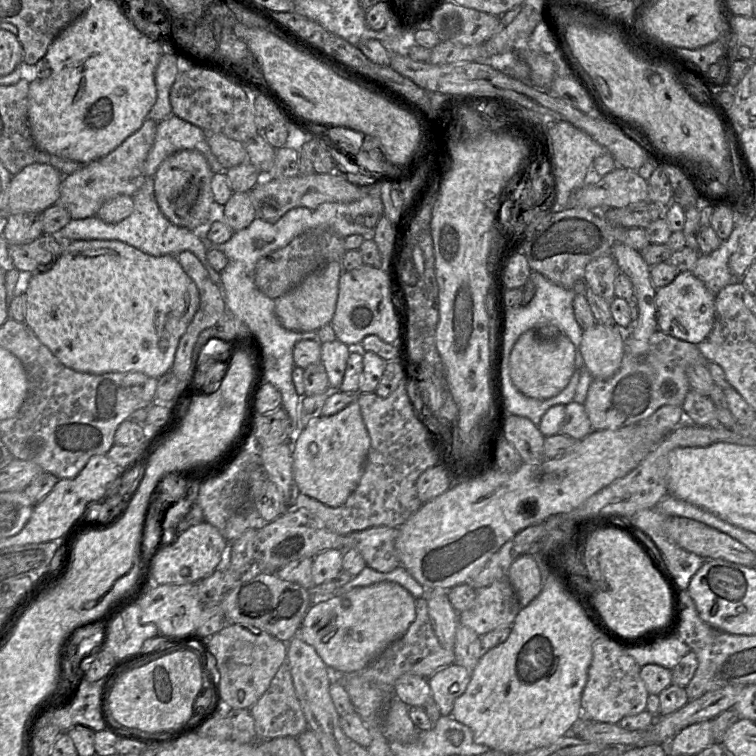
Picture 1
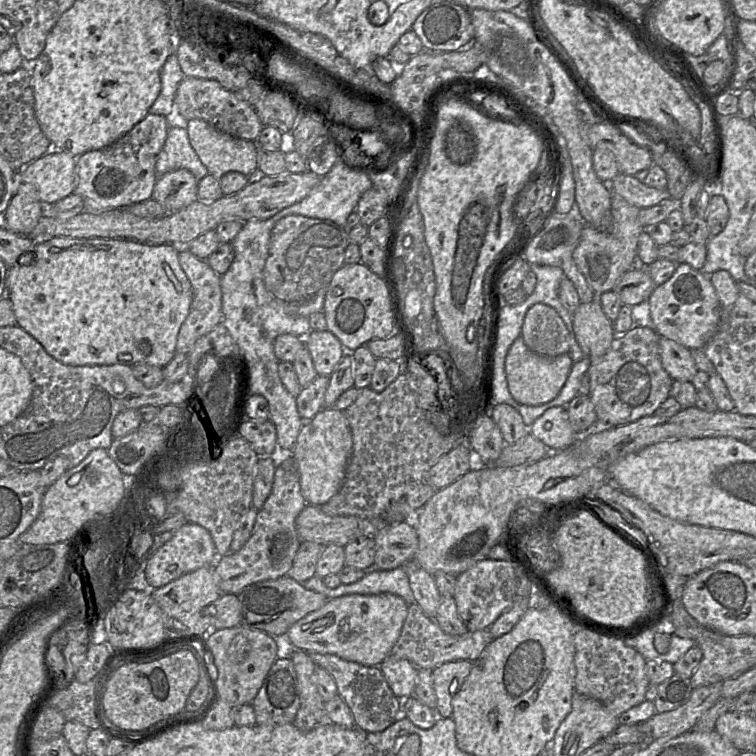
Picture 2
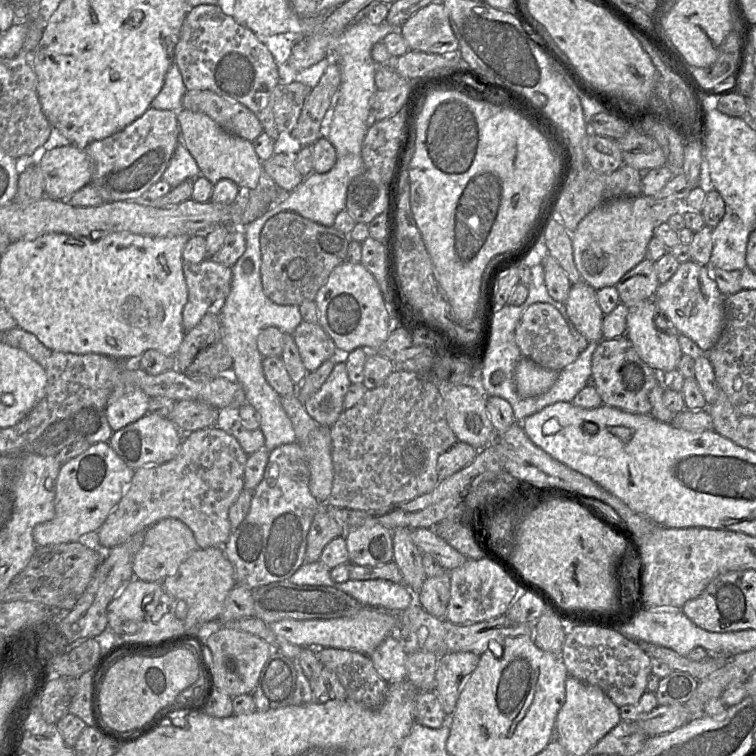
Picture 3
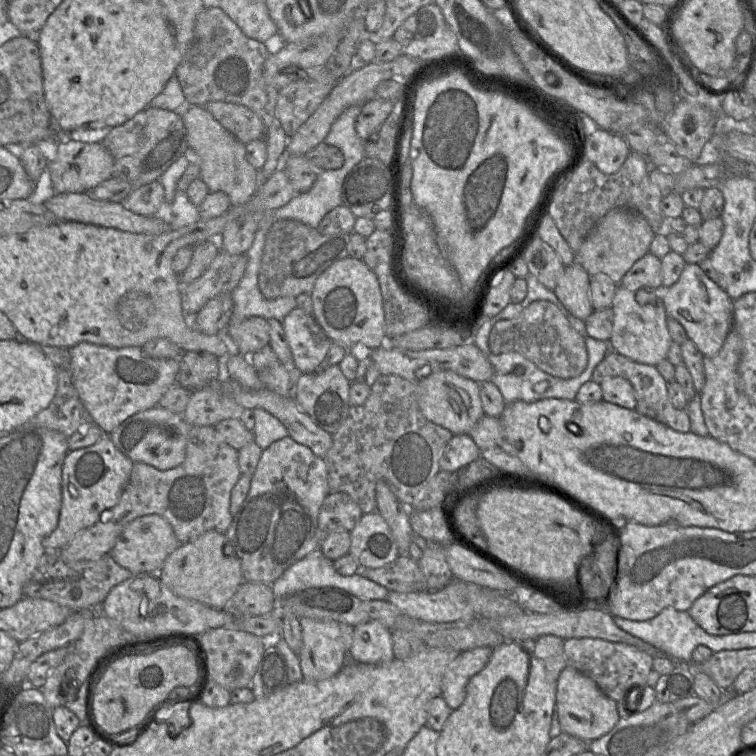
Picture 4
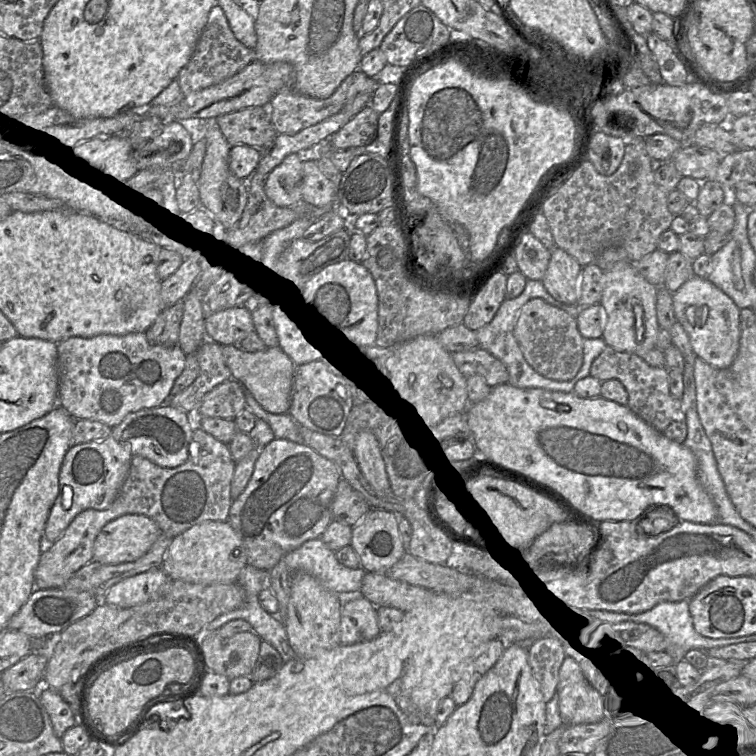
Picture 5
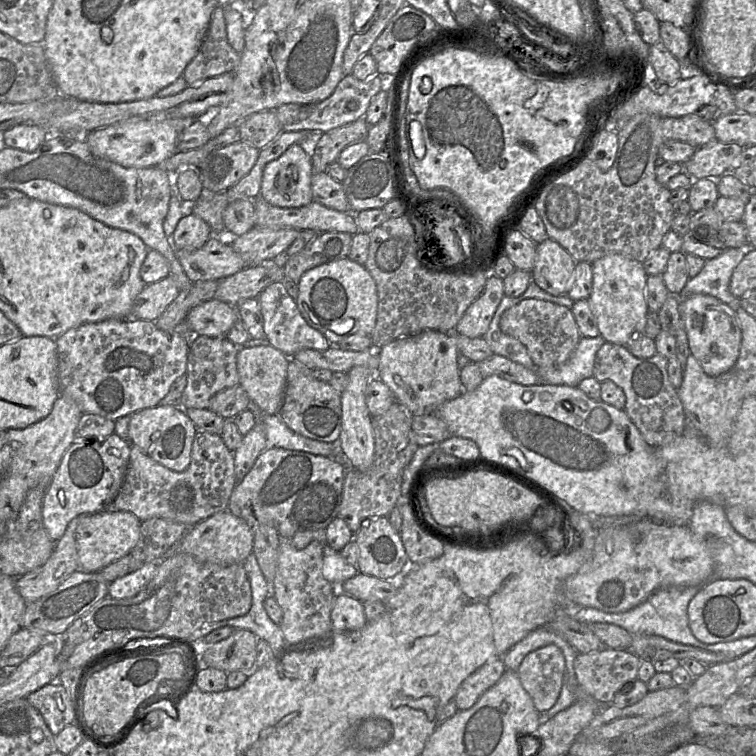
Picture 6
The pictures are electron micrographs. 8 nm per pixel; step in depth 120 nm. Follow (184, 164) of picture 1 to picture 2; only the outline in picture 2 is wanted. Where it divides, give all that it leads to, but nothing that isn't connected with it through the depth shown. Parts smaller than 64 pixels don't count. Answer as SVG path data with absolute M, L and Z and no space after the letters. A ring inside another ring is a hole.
M178 169L159 177L152 199L164 205L169 213L179 211L198 200L198 180L187 169Z

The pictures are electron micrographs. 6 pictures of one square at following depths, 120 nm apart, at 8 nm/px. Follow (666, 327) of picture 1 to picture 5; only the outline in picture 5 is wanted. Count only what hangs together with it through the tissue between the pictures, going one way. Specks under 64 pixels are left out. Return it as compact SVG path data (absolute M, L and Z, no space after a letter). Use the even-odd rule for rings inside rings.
M696 275L674 292L672 299L676 320L686 331L695 355L714 368L728 368L739 349L741 309L717 286Z

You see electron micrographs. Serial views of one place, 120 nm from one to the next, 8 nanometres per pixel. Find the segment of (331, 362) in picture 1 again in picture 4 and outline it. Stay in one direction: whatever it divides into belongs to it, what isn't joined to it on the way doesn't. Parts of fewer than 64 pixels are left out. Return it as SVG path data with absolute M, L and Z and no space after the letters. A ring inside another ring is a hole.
M299 307L293 309L282 320L283 330L293 355L294 365L298 373L313 373L326 357L333 343L313 315L308 315Z

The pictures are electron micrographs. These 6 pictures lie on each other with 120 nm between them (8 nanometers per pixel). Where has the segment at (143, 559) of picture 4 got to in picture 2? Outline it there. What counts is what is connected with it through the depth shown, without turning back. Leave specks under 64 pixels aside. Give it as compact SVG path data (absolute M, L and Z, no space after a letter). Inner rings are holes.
M187 522L181 526L173 537L146 557L144 573L153 588L160 588L182 575L204 566L212 566L219 555L210 532L203 526Z

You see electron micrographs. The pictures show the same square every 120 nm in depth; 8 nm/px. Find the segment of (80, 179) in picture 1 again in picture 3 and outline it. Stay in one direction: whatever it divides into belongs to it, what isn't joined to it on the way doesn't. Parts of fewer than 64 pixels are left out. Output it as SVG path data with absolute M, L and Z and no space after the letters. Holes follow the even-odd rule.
M148 108L121 131L91 142L85 151L92 165L92 184L105 202L142 201L149 188L167 169L180 142L177 111Z

